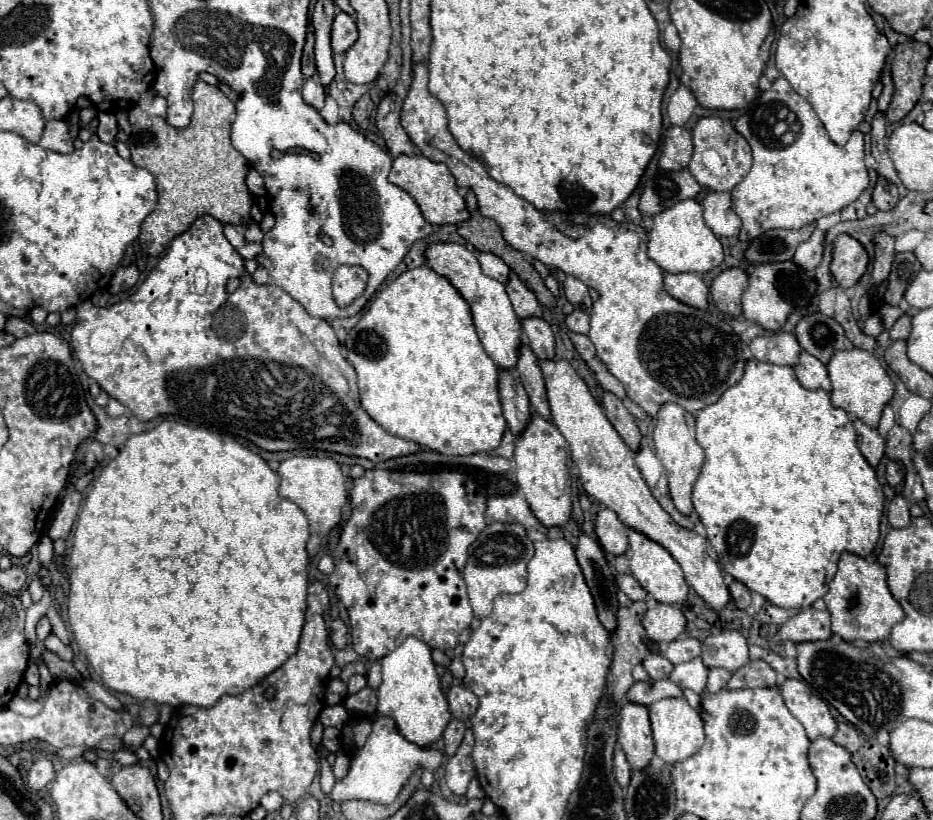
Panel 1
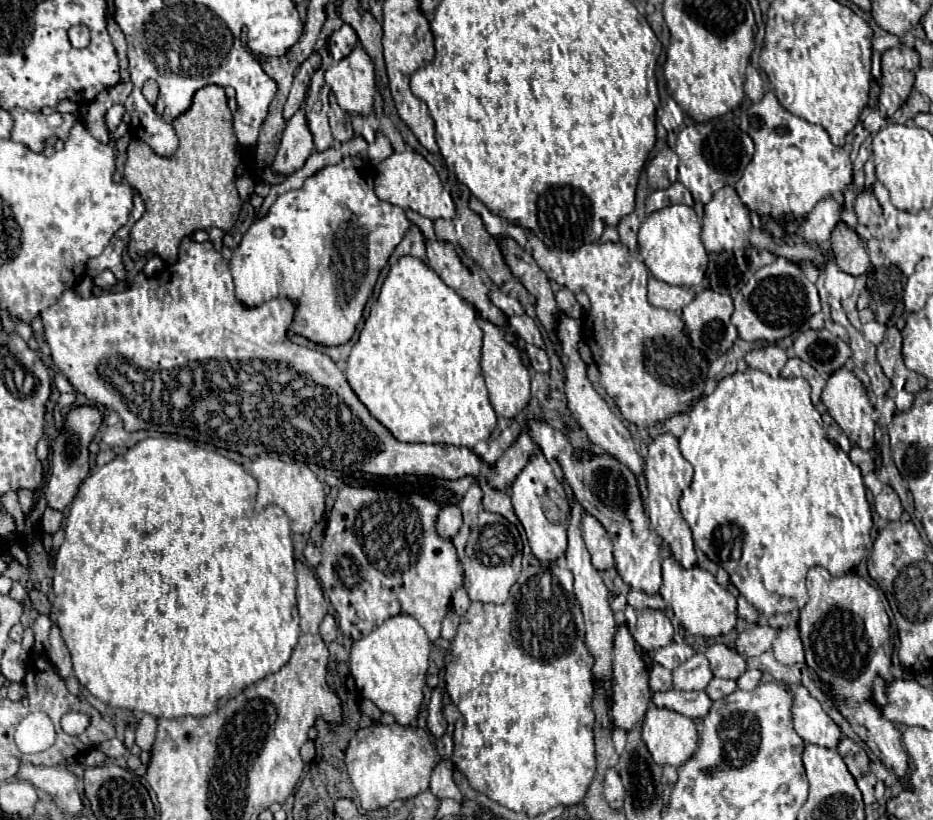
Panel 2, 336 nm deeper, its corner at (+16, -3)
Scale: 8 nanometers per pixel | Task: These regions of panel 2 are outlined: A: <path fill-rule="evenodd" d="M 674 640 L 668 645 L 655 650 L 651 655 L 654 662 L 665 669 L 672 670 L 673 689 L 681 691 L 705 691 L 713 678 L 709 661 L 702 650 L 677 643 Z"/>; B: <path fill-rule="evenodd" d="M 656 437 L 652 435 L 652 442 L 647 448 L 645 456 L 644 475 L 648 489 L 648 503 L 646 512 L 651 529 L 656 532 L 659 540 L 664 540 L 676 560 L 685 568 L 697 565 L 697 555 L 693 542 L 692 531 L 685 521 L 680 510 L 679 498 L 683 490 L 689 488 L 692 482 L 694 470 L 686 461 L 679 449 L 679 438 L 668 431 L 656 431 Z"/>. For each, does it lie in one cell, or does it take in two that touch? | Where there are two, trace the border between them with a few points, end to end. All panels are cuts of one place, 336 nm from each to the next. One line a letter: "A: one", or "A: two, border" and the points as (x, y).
A: two, border (696, 649), (693, 655), (672, 670)
B: one

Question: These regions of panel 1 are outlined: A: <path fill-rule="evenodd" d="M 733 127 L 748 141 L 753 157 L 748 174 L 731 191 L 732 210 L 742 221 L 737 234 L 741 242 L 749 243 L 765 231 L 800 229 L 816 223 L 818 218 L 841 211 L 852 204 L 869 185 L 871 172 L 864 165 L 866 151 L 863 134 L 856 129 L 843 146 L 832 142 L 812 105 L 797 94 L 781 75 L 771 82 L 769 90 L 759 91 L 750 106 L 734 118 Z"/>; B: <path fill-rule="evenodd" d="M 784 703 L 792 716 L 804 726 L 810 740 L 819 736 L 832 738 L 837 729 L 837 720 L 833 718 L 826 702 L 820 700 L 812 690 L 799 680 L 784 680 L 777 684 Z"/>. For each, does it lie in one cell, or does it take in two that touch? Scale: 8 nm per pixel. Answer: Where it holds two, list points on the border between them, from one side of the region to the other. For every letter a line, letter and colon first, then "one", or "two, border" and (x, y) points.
A: one
B: one

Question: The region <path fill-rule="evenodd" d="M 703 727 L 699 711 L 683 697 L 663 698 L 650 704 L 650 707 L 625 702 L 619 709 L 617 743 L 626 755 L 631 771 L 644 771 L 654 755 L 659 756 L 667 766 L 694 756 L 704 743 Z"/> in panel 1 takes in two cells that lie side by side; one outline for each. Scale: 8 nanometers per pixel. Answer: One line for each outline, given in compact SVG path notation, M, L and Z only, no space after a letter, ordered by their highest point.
M669 697L657 700L650 704L648 711L655 756L659 756L667 766L686 760L699 752L705 739L704 722L700 718L699 711L692 708L686 698Z
M625 702L619 709L617 743L626 755L631 771L644 771L655 755L648 707Z

